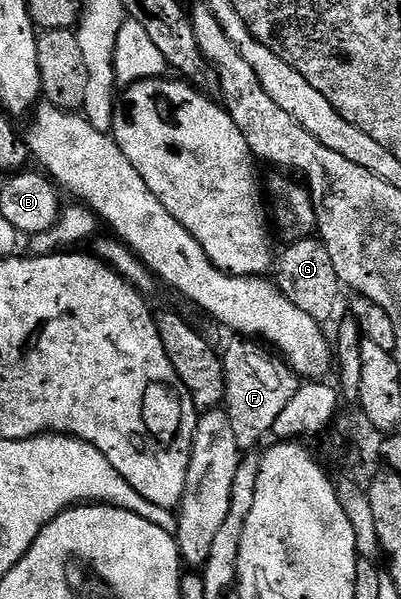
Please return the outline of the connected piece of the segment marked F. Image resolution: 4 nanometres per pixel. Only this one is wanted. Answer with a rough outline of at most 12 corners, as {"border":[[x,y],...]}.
{"border":[[264,341],[223,350],[235,440],[253,452],[273,433],[299,375]]}

